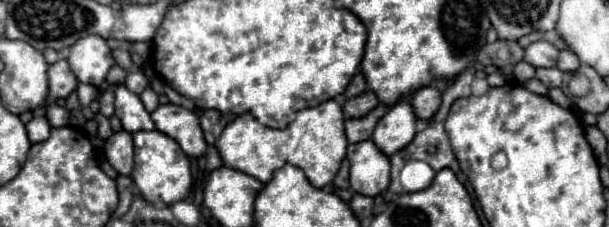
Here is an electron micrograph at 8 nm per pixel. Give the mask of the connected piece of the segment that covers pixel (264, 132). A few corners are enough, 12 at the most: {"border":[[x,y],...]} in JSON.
{"border":[[333,99],[285,129],[243,113],[215,147],[225,167],[271,181],[285,163],[335,179],[347,137]]}

